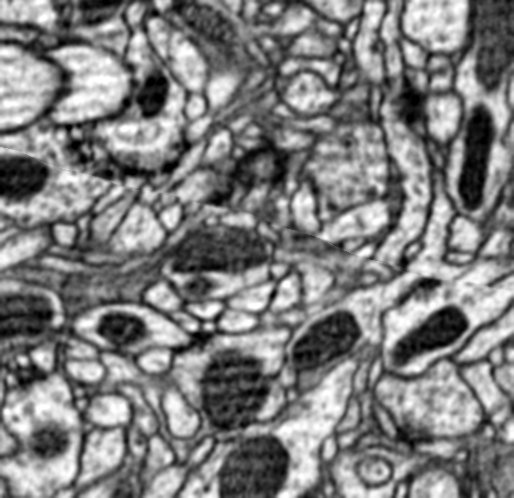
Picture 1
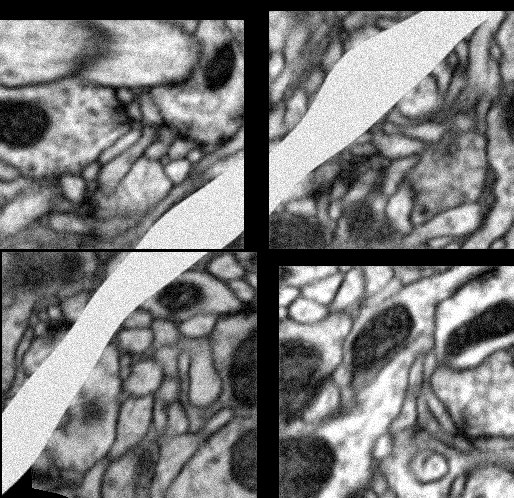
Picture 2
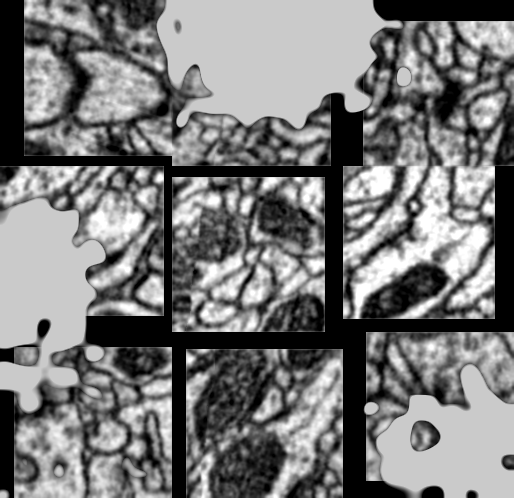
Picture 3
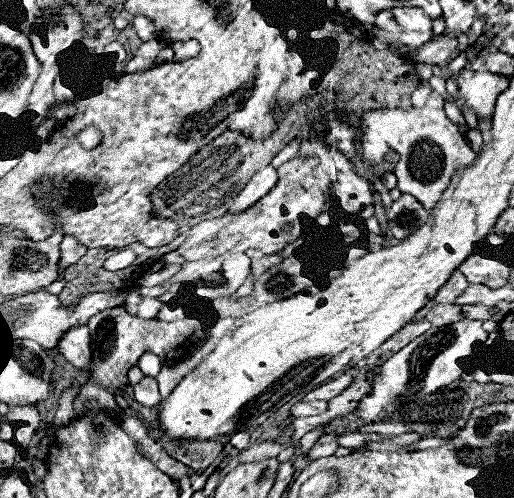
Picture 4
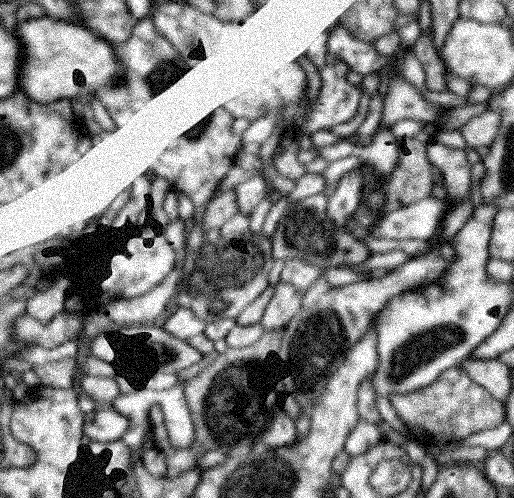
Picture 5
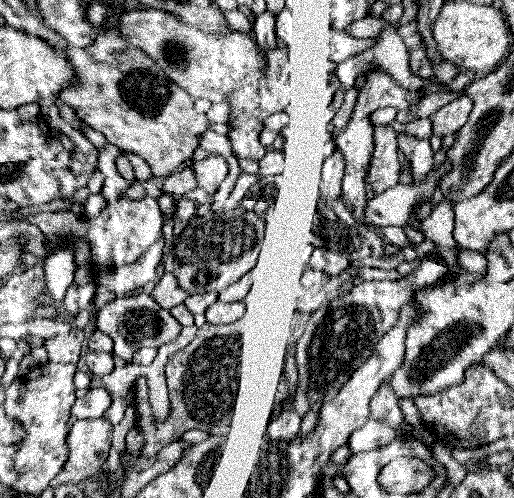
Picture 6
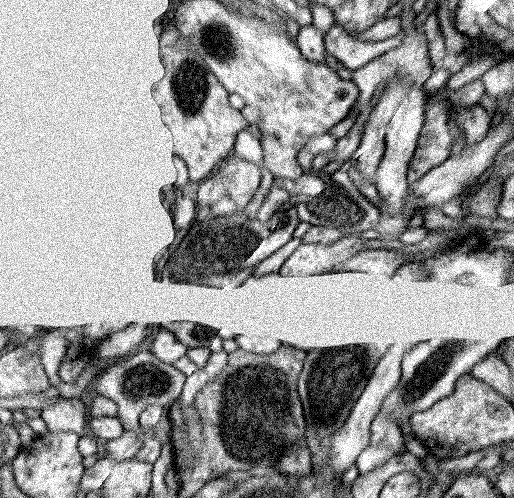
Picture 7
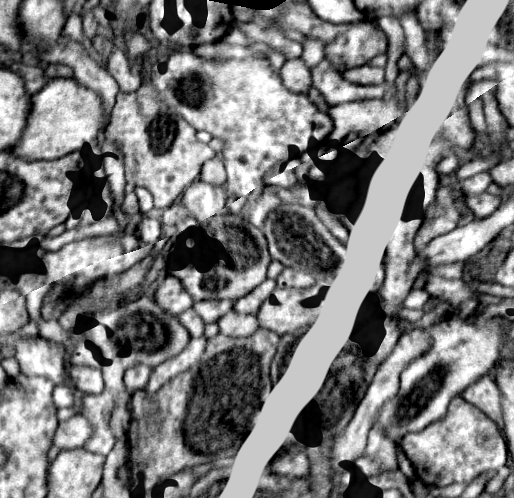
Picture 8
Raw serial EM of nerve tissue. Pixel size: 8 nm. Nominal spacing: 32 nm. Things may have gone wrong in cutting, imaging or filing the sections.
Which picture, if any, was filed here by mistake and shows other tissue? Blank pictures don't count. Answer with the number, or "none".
4

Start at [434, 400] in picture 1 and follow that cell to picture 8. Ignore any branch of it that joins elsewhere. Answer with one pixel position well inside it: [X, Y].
[468, 442]

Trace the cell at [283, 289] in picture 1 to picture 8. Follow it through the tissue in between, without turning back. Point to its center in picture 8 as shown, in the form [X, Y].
[286, 310]

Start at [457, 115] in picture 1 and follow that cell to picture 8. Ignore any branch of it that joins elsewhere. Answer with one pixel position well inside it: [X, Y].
[508, 172]

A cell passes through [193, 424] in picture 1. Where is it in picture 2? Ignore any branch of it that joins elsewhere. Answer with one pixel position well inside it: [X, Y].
[204, 386]

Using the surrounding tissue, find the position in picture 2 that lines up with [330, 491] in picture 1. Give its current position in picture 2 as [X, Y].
[383, 489]

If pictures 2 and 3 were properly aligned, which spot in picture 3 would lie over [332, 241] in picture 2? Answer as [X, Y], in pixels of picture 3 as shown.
[245, 239]

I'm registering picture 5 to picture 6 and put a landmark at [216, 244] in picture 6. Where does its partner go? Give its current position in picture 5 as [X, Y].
[228, 271]

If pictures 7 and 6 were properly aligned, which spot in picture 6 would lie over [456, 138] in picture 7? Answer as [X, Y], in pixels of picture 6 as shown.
[405, 166]

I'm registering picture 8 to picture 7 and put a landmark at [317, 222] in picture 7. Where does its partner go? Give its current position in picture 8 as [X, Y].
[288, 262]

